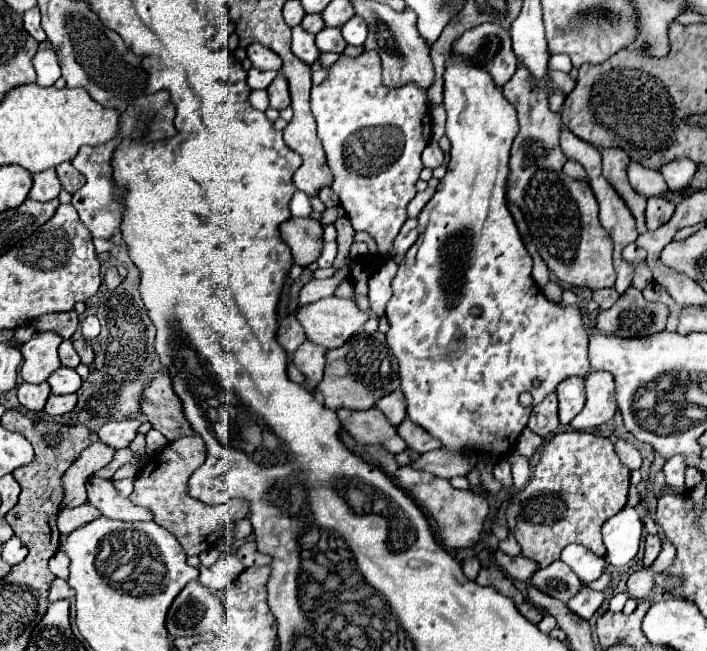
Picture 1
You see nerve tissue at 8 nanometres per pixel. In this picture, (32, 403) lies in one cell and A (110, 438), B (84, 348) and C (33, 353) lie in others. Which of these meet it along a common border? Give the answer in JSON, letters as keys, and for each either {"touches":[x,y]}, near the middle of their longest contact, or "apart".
{"A":"apart","B":"apart","C":{"touches":[35,383]}}

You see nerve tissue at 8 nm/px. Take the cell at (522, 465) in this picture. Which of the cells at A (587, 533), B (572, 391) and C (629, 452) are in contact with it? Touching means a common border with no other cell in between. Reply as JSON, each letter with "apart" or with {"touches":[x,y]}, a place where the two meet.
{"A":{"touches":[527,482]},"B":"apart","C":"apart"}

